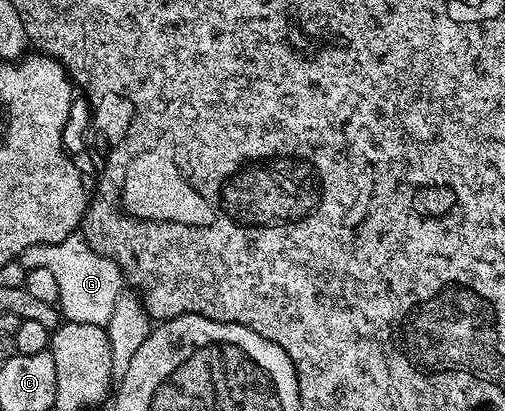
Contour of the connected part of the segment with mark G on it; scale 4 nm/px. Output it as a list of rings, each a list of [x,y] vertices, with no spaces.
[[[82,234],[65,237],[60,243],[37,243],[25,249],[21,256],[24,268],[40,267],[49,269],[57,281],[62,318],[68,323],[84,323],[106,327],[109,317],[113,317],[113,305],[125,289],[123,272],[109,257],[97,253],[87,244]]]

